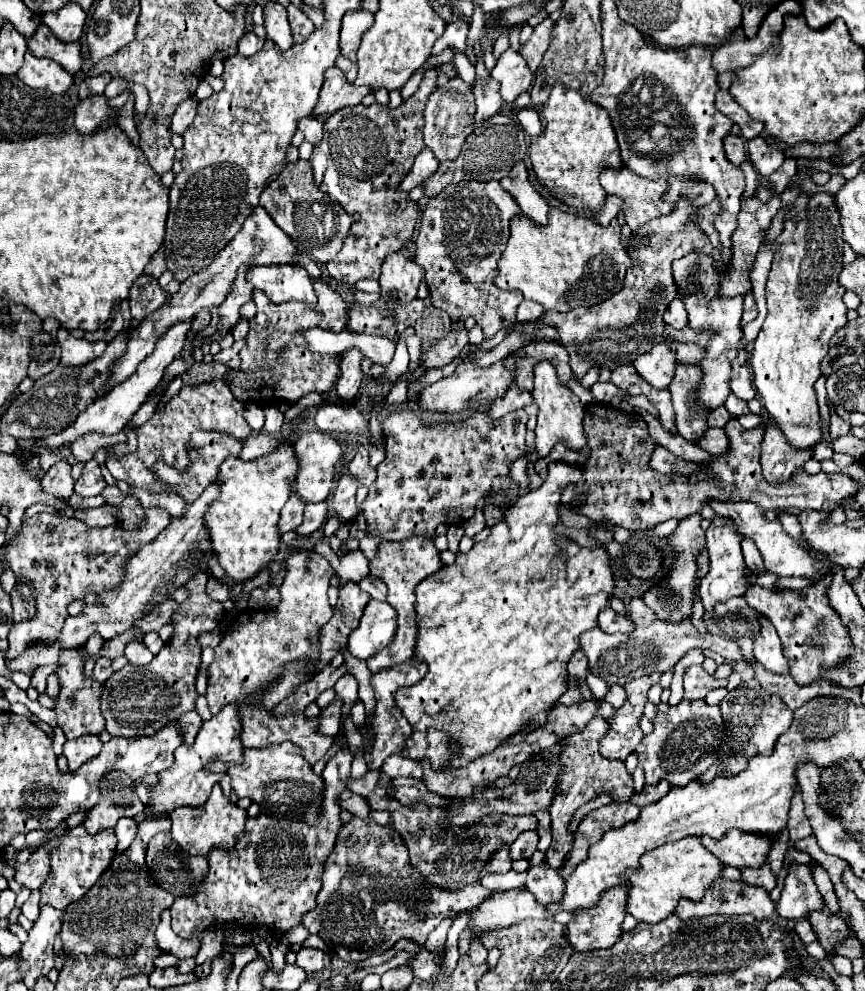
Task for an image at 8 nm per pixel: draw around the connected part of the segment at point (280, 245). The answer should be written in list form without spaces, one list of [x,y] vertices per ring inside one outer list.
[[[256,207],[252,211],[252,215],[244,221],[240,233],[214,257],[212,265],[206,267],[204,271],[200,271],[198,275],[192,275],[190,279],[186,279],[180,285],[180,291],[172,297],[170,303],[166,303],[162,309],[154,311],[152,315],[148,315],[146,319],[142,319],[142,323],[132,331],[132,337],[128,341],[128,351],[124,353],[124,357],[112,367],[112,377],[106,385],[106,391],[110,391],[114,385],[126,381],[138,367],[140,361],[144,361],[144,357],[150,355],[150,351],[154,351],[154,343],[174,325],[180,323],[182,319],[192,319],[200,307],[212,307],[222,303],[222,299],[226,299],[234,279],[236,279],[236,271],[240,265],[284,265],[284,263],[294,263],[294,253],[296,247],[292,243],[292,239],[270,219],[270,215],[266,215],[264,207]]]

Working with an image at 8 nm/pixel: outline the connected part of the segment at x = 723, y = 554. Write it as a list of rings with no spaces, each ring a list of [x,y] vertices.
[[[714,517],[712,527],[706,531],[708,541],[708,557],[710,557],[710,571],[700,581],[700,601],[706,611],[712,613],[718,601],[728,601],[732,595],[744,595],[748,589],[748,567],[744,565],[740,541],[742,537],[736,531],[736,525],[724,517]]]

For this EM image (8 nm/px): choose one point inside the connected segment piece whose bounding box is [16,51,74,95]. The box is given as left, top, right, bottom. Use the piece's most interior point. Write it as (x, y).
(39, 73)

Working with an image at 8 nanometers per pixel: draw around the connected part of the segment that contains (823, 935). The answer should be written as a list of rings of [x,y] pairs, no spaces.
[[[824,903],[824,909],[822,911],[810,911],[810,923],[812,927],[816,929],[818,933],[818,941],[822,943],[822,947],[834,955],[834,943],[848,937],[848,925],[846,921],[838,915],[838,913],[832,913],[826,903]]]

